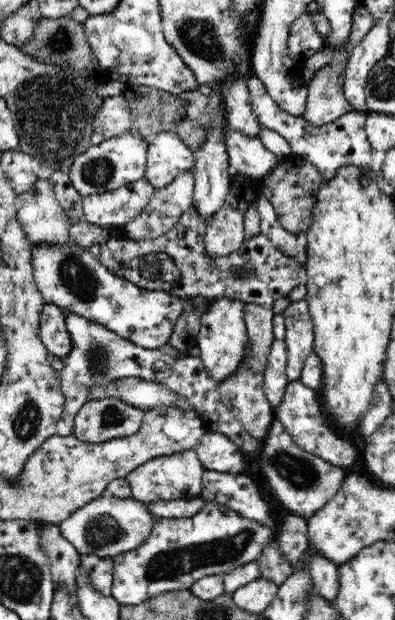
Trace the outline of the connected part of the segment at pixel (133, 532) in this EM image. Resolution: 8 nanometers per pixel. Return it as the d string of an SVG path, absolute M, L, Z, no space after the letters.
M105 493L75 510L58 527L66 541L70 541L80 554L108 559L138 548L147 540L157 520L158 517L150 514L144 502L132 497L118 498Z

